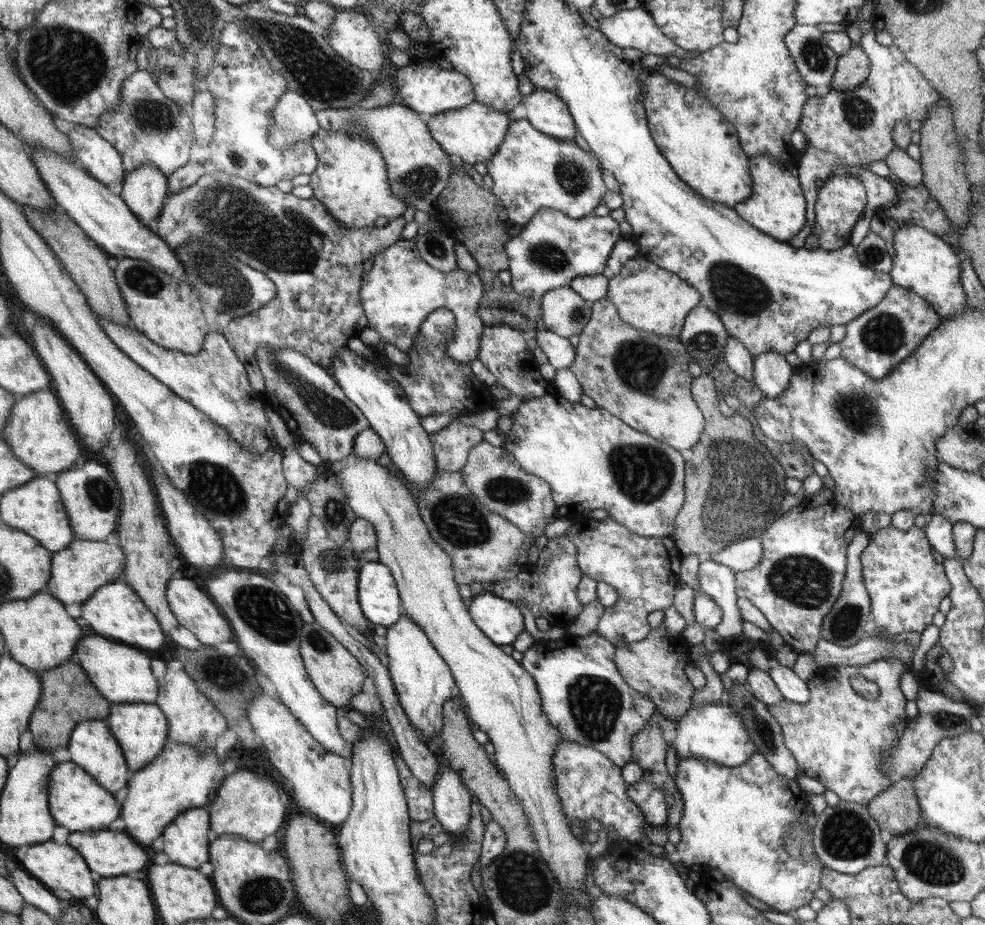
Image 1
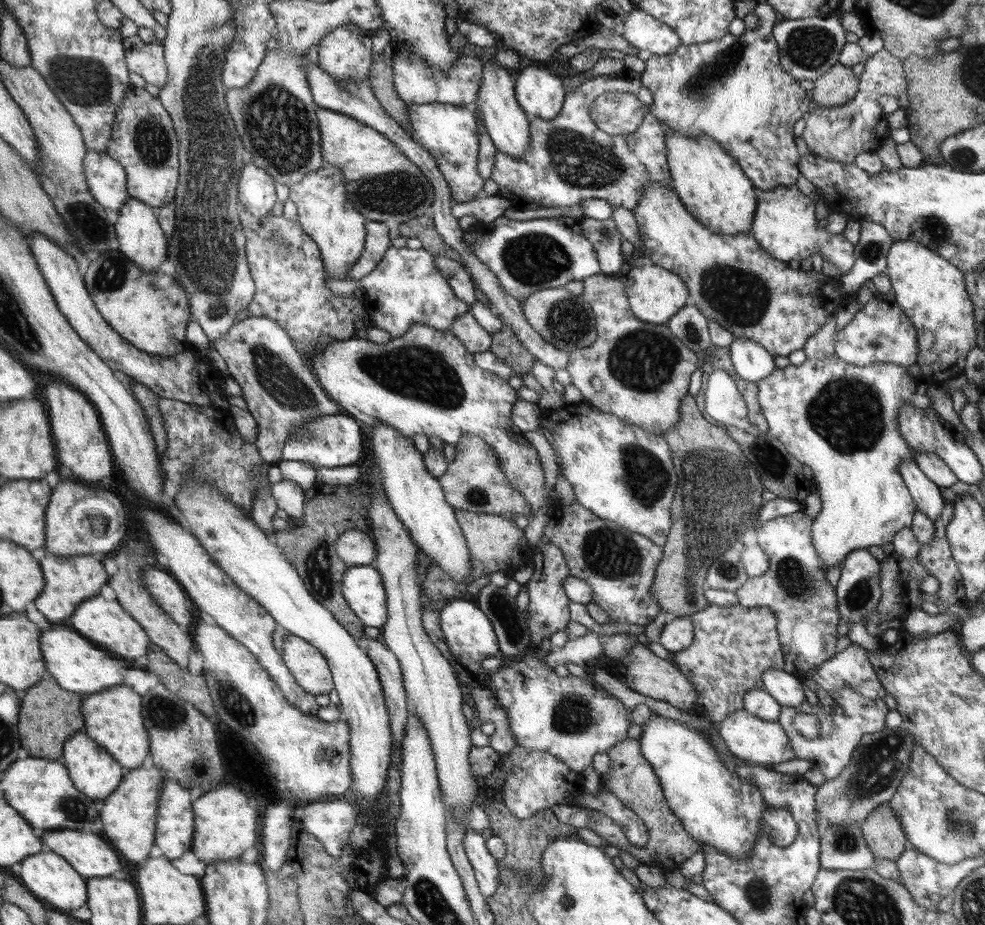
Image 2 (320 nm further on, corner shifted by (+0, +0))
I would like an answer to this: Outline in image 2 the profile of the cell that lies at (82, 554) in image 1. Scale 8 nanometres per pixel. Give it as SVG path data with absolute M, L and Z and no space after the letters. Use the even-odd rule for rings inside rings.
M47 553L44 558L40 558L40 565L43 566L44 580L47 580L47 586L36 600L36 608L48 622L52 624L62 624L68 616L72 616L80 603L88 598L98 596L102 584L106 584L106 572L102 562L98 562L92 556L59 557Z

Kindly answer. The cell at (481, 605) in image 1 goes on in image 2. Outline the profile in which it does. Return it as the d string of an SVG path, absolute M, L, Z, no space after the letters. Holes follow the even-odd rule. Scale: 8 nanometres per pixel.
M465 597L449 600L442 610L439 610L440 629L443 630L444 641L447 642L451 656L461 660L484 660L491 656L501 658L499 640L495 628L487 613L474 602L473 598Z

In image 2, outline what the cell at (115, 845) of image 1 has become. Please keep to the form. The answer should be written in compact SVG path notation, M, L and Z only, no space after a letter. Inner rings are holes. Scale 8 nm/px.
M56 830L39 832L39 835L52 852L63 856L86 879L112 876L120 870L118 852L114 852L98 834Z

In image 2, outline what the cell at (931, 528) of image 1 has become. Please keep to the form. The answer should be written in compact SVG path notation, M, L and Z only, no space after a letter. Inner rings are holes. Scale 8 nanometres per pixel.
M904 459L899 462L899 473L918 509L932 522L938 520L938 516L942 514L942 510L946 506L944 499L940 496L940 487L934 484L912 459Z

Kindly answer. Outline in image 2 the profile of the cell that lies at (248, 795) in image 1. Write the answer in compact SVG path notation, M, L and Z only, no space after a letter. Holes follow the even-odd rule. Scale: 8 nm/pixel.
M224 784L224 786L217 786L214 790L202 794L194 803L194 815L195 815L195 832L194 840L192 841L192 852L198 857L198 860L202 860L207 865L212 864L215 860L235 860L238 859L241 854L252 848L258 840L258 812L256 808L252 808L248 804L248 796L232 786L232 784Z

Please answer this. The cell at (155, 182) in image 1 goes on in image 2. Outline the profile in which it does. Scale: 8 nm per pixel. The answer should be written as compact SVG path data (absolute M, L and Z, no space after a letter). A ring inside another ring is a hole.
M132 197L118 211L120 211L120 217L118 217L114 228L119 240L119 251L125 258L135 262L135 265L139 266L142 272L159 270L162 262L167 259L169 240L159 224L154 208Z

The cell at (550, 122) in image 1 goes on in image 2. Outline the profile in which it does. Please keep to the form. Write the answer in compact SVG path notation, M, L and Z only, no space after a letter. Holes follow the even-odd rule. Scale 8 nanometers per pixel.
M525 62L514 74L516 100L528 116L556 118L563 108L567 90L562 78L546 63Z

